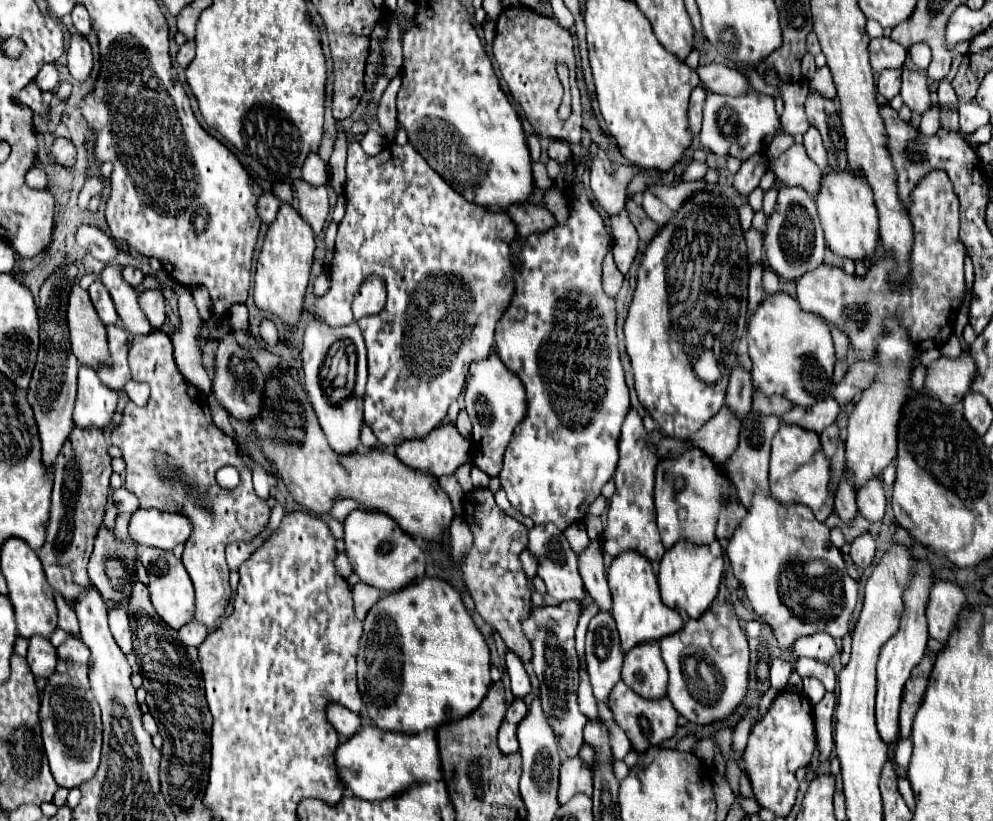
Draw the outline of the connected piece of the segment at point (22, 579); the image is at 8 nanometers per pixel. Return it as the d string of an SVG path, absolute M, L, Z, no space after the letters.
M7 538L3 542L3 546L1 546L1 574L7 580L9 600L15 608L19 634L23 638L31 638L35 634L49 638L49 634L57 626L57 608L55 608L55 600L53 600L53 588L49 586L49 582L45 578L41 560L37 558L35 550L31 550L25 540Z

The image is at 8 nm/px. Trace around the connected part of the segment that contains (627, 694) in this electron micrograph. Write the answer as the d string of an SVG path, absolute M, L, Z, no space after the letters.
M617 682L617 686L611 690L609 708L611 708L613 718L617 720L617 724L625 730L633 750L647 750L649 746L657 746L663 740L671 738L677 730L679 714L673 708L673 704L669 702L669 698L659 698L659 700L641 698L629 686L625 686L625 682Z

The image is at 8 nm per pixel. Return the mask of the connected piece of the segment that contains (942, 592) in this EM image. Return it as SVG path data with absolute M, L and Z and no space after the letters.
M939 580L937 586L931 588L925 610L929 636L939 642L945 642L949 638L949 632L957 624L957 616L961 608L965 606L967 606L967 598L963 590L957 586L957 582Z

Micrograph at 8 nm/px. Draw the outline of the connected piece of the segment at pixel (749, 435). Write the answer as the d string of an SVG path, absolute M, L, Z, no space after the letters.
M751 412L743 424L741 424L741 432L739 432L739 446L735 450L735 454L727 460L725 470L729 472L729 478L735 482L739 498L743 502L743 506L747 508L749 502L753 500L753 494L757 490L765 490L769 492L769 454L771 454L771 442L773 436L779 430L781 420L775 416L757 416L755 412Z

